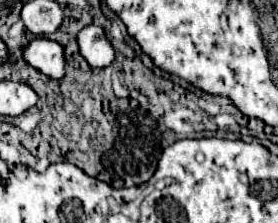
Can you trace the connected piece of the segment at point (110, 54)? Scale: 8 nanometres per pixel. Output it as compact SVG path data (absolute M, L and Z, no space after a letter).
M88 25L78 33L80 55L92 67L108 67L114 61L114 49L106 39L106 33L98 25Z

